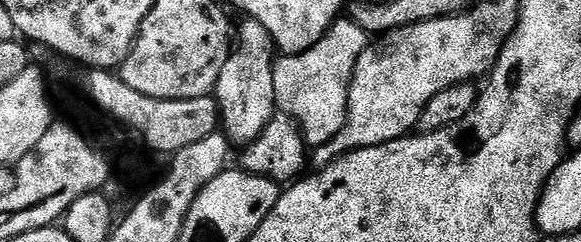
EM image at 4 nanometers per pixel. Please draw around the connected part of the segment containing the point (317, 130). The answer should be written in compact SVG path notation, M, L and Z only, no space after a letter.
M340 18L309 50L299 52L296 56L283 54L274 61L273 90L275 95L279 98L287 96L286 115L299 125L308 145L324 144L339 133L341 126L345 126L353 70L357 66L357 58L361 58L368 43L369 34L364 28L357 26L350 18Z

